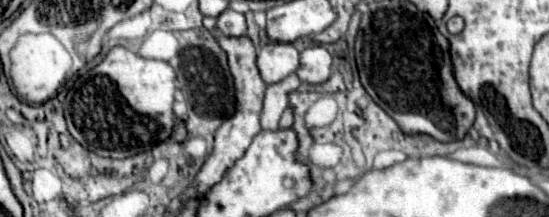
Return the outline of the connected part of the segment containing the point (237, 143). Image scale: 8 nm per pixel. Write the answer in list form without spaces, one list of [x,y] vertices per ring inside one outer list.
[[[226,36],[216,38],[218,44],[222,46],[222,50],[228,54],[228,64],[230,64],[230,72],[234,78],[234,98],[236,98],[236,112],[226,118],[222,122],[222,126],[216,130],[214,136],[214,152],[210,158],[206,158],[204,166],[200,168],[200,172],[196,174],[196,184],[192,188],[186,188],[182,194],[182,200],[188,200],[188,196],[204,196],[208,192],[208,188],[212,188],[216,182],[222,180],[224,172],[244,154],[244,150],[248,148],[248,144],[252,142],[252,138],[262,130],[260,128],[260,112],[262,112],[262,100],[264,100],[264,90],[266,84],[260,78],[260,72],[256,68],[256,48],[250,42],[248,36],[242,36],[240,40],[232,40]]]

